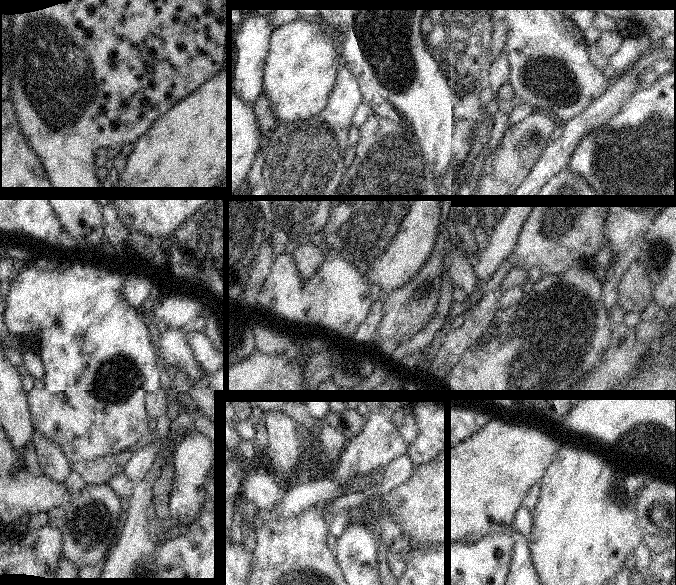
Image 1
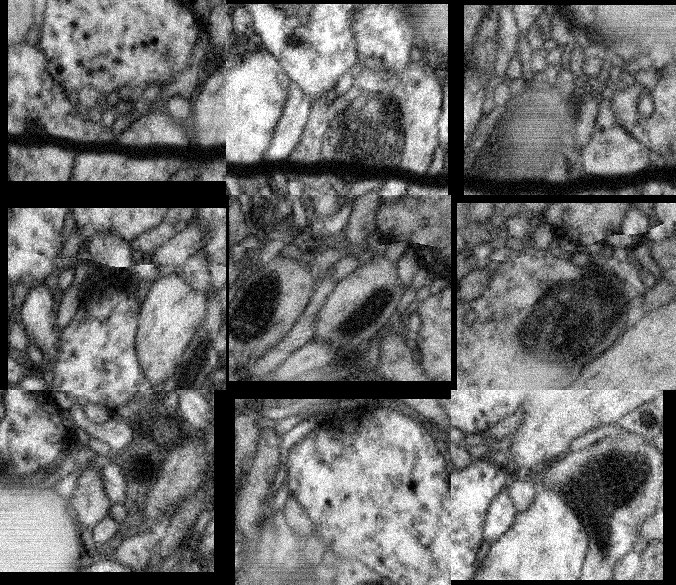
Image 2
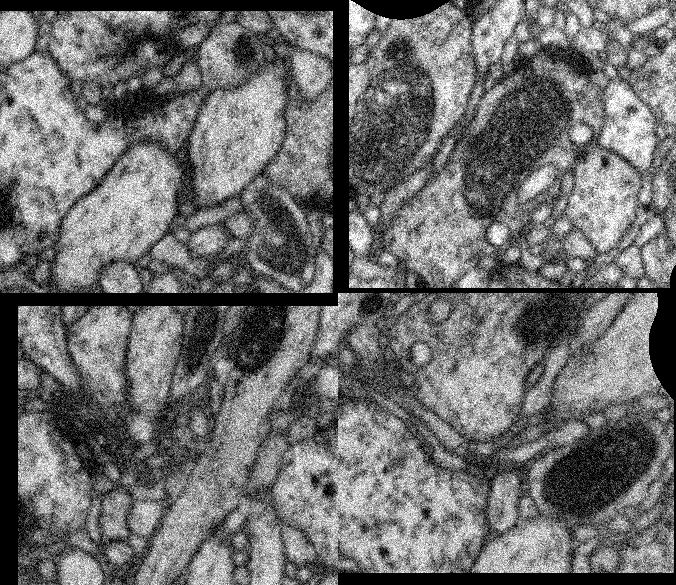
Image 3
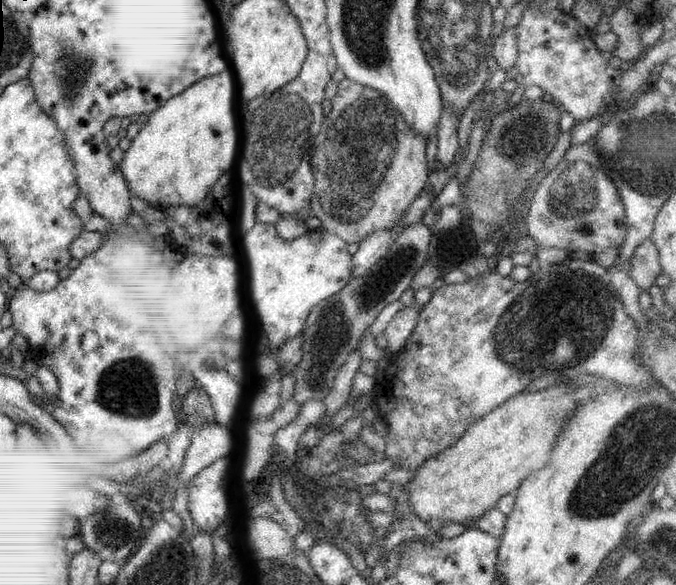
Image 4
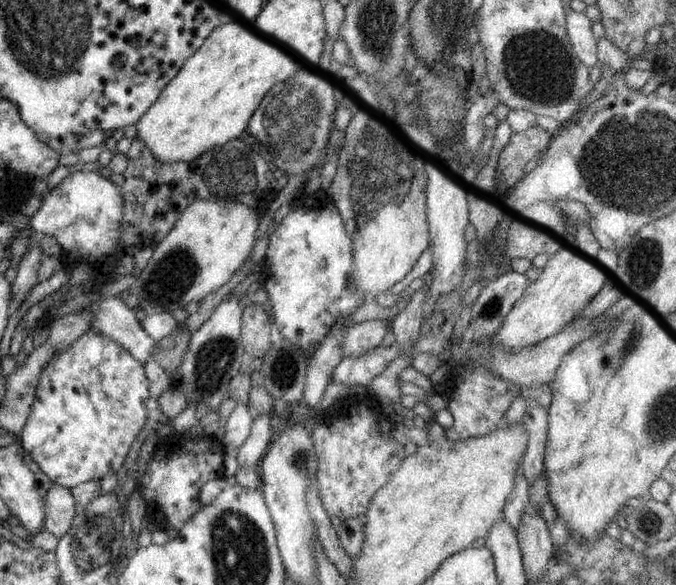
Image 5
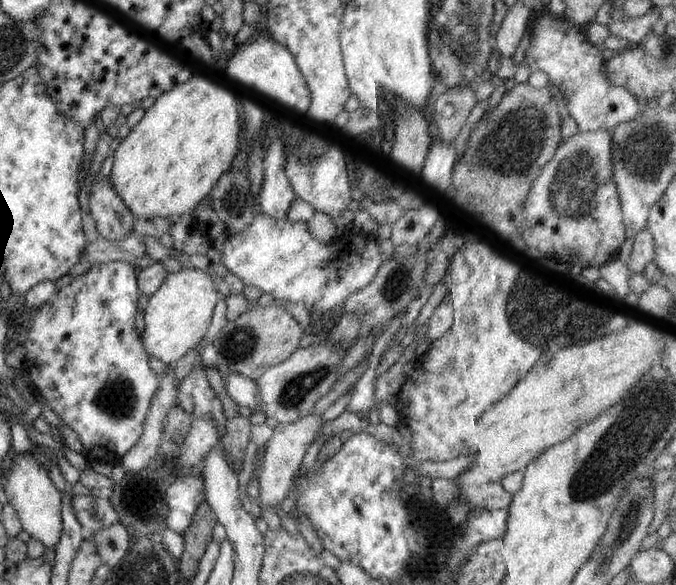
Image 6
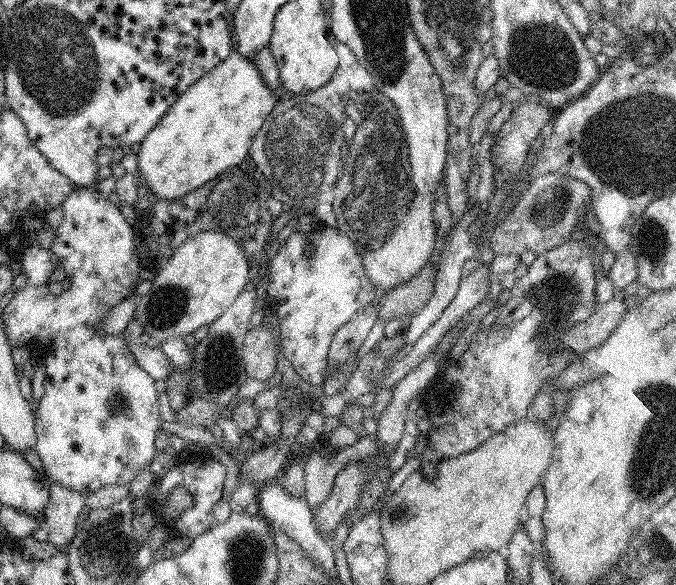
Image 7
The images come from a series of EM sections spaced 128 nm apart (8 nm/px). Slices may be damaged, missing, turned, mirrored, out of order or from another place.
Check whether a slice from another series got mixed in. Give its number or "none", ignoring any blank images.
none

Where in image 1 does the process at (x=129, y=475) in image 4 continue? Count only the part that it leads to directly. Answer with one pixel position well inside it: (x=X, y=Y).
(x=100, y=470)

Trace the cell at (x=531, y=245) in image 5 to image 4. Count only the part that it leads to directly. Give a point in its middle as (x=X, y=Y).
(x=576, y=208)

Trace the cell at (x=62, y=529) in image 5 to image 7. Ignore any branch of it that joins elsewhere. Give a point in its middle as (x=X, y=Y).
(x=60, y=518)

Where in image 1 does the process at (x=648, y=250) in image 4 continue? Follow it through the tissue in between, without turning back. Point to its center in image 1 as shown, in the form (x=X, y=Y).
(x=633, y=294)

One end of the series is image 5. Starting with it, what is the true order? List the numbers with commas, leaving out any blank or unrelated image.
5, 7, 1, 4, 6, 2, 3

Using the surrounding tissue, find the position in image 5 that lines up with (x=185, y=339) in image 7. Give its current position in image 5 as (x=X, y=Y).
(x=182, y=318)

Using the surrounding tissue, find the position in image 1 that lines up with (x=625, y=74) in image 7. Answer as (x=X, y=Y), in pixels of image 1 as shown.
(x=625, y=89)

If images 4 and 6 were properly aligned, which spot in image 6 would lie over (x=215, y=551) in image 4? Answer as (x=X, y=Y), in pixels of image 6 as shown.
(x=190, y=562)

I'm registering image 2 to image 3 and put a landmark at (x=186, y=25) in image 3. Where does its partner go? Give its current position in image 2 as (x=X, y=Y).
(x=185, y=16)

